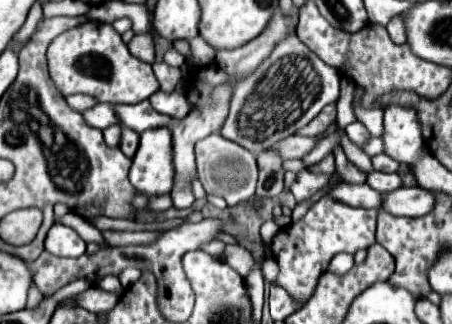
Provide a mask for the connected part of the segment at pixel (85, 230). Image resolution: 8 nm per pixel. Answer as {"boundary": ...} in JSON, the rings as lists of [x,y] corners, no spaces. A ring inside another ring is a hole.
{"boundary":[[[66,213],[64,217],[58,217],[56,219],[58,223],[62,223],[62,225],[68,225],[68,227],[72,227],[86,243],[90,243],[90,241],[96,241],[100,247],[104,247],[106,243],[104,243],[104,239],[102,239],[102,233],[96,229],[96,227],[92,227],[86,219],[82,219],[80,215],[76,215],[76,213]]]}

